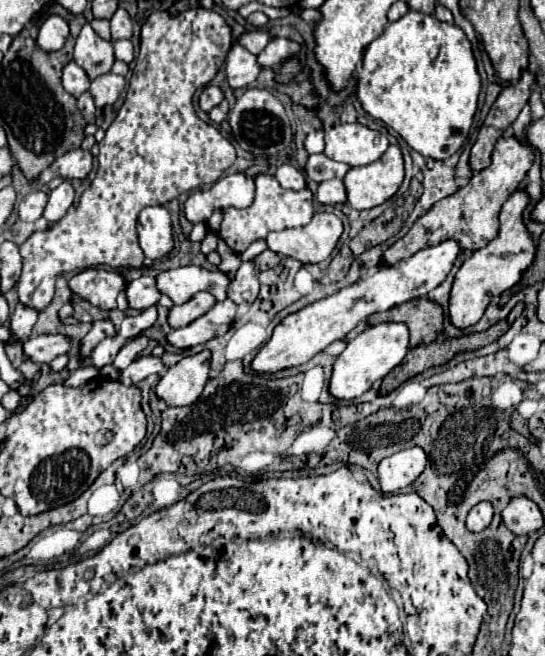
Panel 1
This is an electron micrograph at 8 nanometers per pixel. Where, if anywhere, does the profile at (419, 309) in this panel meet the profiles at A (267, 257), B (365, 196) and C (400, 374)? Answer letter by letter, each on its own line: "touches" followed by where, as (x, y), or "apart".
A: apart
B: apart
C: touches (422, 343)

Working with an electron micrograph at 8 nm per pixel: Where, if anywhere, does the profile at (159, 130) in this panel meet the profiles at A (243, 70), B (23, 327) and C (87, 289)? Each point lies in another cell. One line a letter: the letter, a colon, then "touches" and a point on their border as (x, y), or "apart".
A: touches (227, 54)
B: touches (29, 307)
C: touches (97, 266)

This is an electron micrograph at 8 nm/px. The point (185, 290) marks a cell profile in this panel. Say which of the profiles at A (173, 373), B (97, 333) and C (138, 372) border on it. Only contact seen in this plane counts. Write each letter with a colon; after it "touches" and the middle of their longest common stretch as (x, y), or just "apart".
A: apart
B: apart
C: apart

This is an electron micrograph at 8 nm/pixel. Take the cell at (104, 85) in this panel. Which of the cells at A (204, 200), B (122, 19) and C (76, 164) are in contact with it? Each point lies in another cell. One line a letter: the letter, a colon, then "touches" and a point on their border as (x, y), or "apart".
A: apart
B: apart
C: apart

